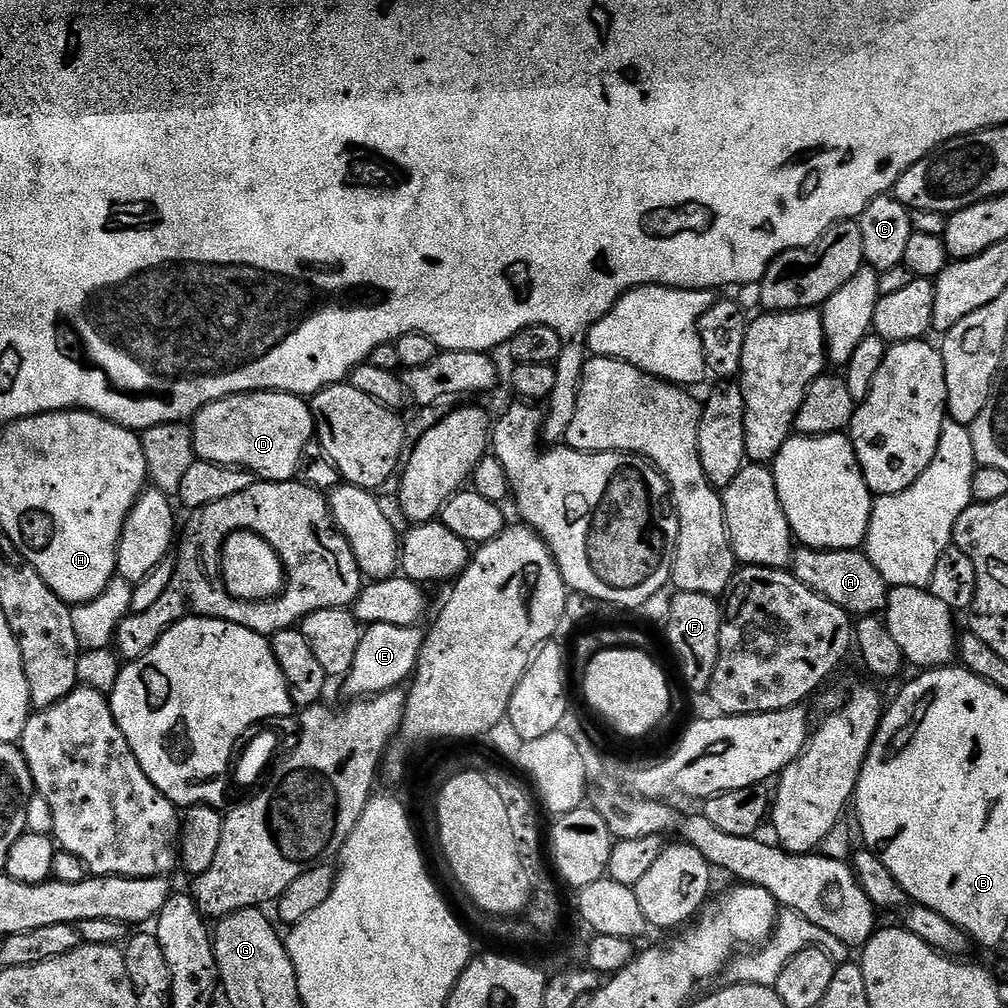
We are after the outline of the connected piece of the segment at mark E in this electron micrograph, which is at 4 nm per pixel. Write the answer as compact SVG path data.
M385 624L367 625L360 634L358 654L354 654L354 666L350 666L347 676L342 680L345 694L352 696L348 698L379 696L386 690L401 687L416 671L425 635L425 629L420 626L399 628Z

